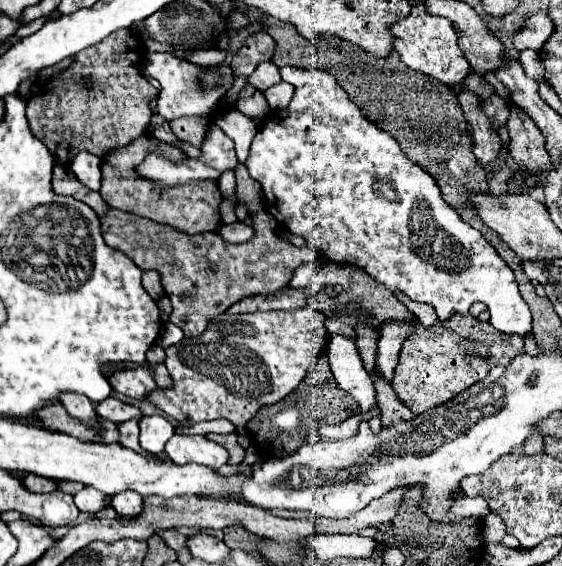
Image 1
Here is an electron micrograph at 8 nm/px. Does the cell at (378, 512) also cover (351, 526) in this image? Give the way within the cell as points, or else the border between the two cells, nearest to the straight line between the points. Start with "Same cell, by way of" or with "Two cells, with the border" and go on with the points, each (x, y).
Same cell, by way of (365, 518)

